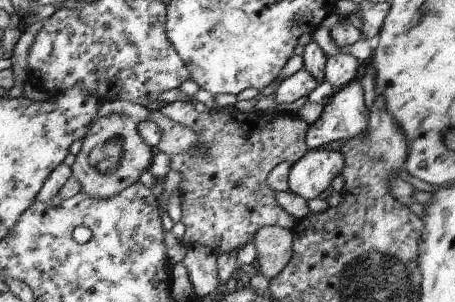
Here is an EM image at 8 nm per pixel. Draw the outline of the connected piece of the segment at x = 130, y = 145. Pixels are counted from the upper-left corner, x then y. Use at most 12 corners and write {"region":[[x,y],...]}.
{"region":[[125,114],[100,117],[72,164],[81,192],[137,183],[151,146]]}

